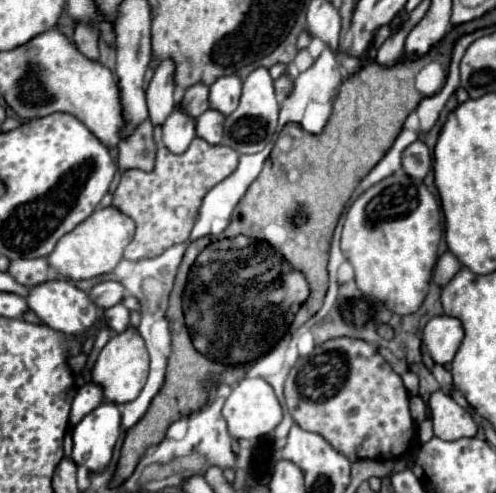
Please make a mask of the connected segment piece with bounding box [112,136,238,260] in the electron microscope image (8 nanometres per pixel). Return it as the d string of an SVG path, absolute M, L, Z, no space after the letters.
M194 138L186 152L174 154L166 146L158 146L156 166L148 174L138 168L124 170L122 180L114 192L112 204L128 214L136 222L136 234L124 250L126 260L154 258L166 250L166 246L186 242L198 214L198 206L206 192L230 176L238 166L238 154L230 146L208 144L202 138Z

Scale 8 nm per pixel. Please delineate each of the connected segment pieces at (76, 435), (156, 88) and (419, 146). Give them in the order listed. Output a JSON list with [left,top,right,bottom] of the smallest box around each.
[[72,402,120,472],[146,58,176,124],[402,140,432,180]]

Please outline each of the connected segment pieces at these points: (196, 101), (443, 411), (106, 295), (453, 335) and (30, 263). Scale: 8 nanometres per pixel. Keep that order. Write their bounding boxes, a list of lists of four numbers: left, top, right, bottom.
[[182,82,210,118],[428,390,476,440],[88,282,124,310],[422,314,464,364],[8,258,48,288]]

